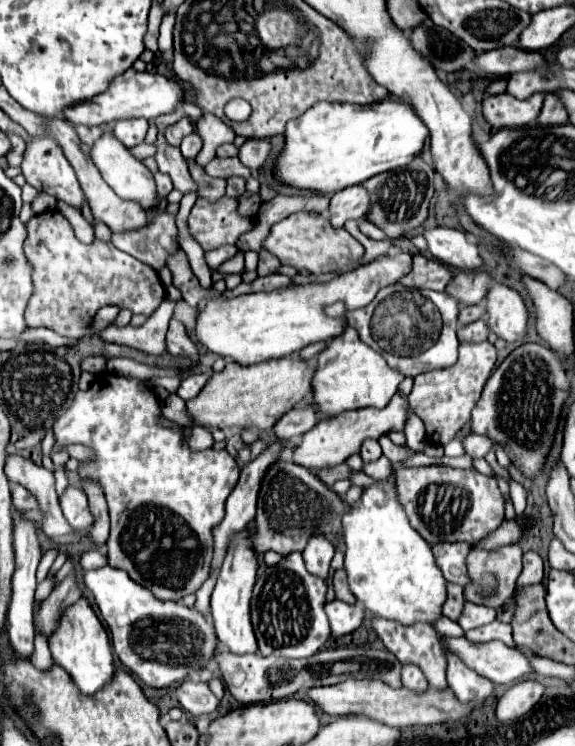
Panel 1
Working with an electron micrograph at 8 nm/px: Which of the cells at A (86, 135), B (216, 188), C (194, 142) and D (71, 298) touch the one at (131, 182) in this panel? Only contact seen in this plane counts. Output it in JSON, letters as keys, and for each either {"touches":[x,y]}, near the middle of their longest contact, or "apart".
{"A":{"touches":[99,138]},"B":"apart","C":"apart","D":"apart"}

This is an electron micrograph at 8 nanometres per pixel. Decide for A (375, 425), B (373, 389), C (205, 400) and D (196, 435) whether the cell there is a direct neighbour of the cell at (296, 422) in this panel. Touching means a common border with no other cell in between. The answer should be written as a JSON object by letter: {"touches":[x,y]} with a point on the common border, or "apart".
{"A":{"touches":[307,430]},"B":{"touches":[314,409]},"C":{"touches":[283,414]},"D":"apart"}

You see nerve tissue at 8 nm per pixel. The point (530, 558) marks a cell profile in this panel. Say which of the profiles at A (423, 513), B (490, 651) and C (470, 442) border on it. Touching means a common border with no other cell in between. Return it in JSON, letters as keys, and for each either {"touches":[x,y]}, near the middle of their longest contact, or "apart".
{"A":"apart","B":"apart","C":"apart"}

